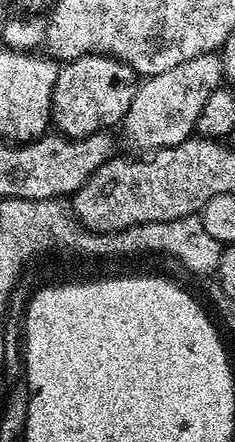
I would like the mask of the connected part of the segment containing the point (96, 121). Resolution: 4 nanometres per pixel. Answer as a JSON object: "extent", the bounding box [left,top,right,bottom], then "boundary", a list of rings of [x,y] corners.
{"extent":[51,52,141,140],"boundary":[[[90,52],[88,56],[82,56],[76,60],[68,60],[60,67],[57,74],[57,86],[53,86],[53,98],[51,99],[51,124],[62,135],[71,137],[72,140],[80,140],[91,136],[94,132],[111,130],[122,121],[134,94],[138,91],[141,80],[135,71],[125,62],[121,62],[116,56],[101,56],[98,52]]]}

